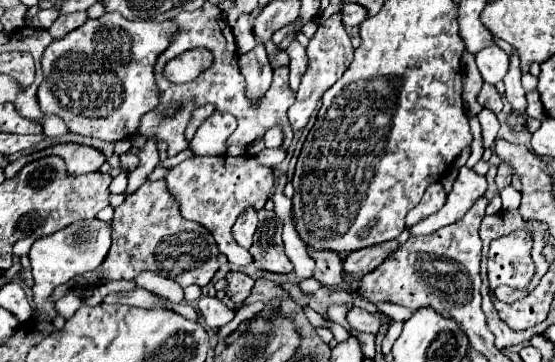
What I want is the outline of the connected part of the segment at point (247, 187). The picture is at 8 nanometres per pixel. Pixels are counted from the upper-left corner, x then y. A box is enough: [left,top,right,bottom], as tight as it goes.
[164,154,274,267]

